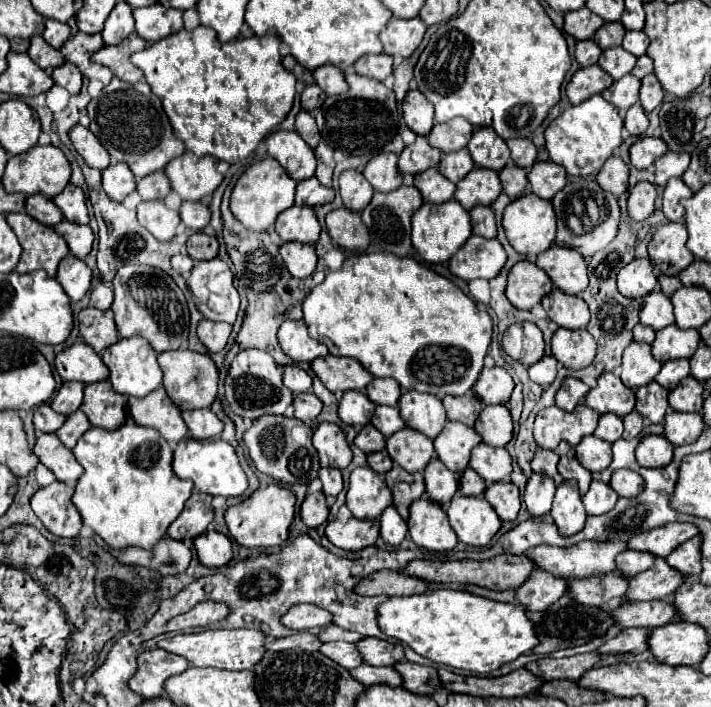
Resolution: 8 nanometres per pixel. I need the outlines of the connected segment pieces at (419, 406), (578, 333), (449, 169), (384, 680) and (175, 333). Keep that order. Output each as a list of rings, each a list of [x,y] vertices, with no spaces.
[[[407,390],[401,394],[399,414],[409,428],[425,434],[427,438],[435,438],[447,422],[441,400],[433,394],[423,394],[417,390]]]
[[[557,328],[551,338],[551,352],[553,356],[569,370],[587,368],[595,358],[597,344],[587,330],[569,330]]]
[[[463,148],[463,150],[459,150],[459,152],[447,152],[447,154],[443,154],[443,158],[441,158],[441,162],[439,162],[439,170],[441,170],[443,176],[449,178],[451,182],[463,180],[473,166],[475,166],[475,164],[473,164],[467,148]]]
[[[361,664],[357,668],[351,670],[351,676],[365,684],[365,686],[373,686],[373,684],[387,684],[387,686],[401,686],[403,678],[397,670],[389,668],[377,668],[377,666],[369,666],[369,664]]]
[[[125,264],[117,270],[113,280],[115,288],[115,324],[123,338],[143,336],[157,354],[167,350],[179,350],[187,344],[189,334],[189,308],[183,292],[173,282],[173,278],[153,266],[139,266],[139,264]]]

